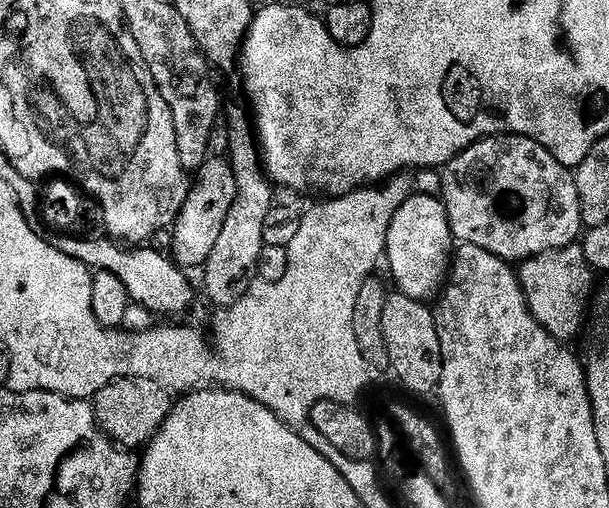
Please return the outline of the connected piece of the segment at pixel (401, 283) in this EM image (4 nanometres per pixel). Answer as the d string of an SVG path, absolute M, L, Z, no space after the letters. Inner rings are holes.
M439 196L406 198L398 207L388 232L386 262L396 280L395 288L415 301L427 302L428 297L435 298L450 276L453 256L454 238L443 200Z

